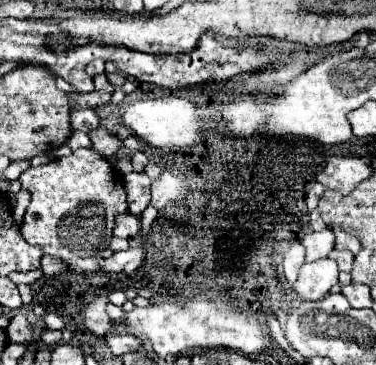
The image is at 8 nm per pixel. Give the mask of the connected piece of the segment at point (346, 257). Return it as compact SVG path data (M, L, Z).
M331 250L329 256L331 256L333 260L337 260L339 270L343 270L343 272L349 272L349 270L353 268L353 254L351 254L351 252L345 252L345 250Z

